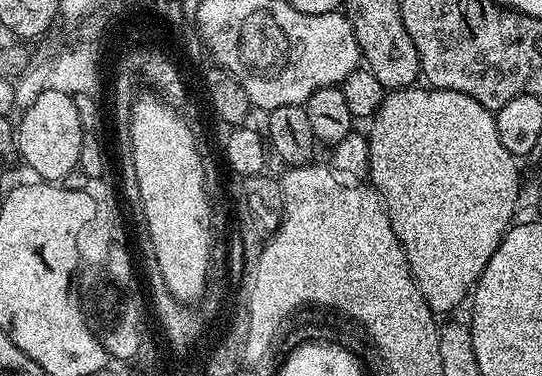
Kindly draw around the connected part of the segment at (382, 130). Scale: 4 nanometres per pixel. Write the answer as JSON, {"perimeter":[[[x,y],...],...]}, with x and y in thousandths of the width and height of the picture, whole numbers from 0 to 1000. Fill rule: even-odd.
{"perimeter":[[[777,223],[745,229],[740,239],[720,239],[710,253],[710,293],[703,293],[703,314],[696,314],[696,346],[688,346],[688,487],[710,505],[707,524],[718,527],[718,559],[725,559],[725,601],[732,601],[732,622],[740,622],[740,644],[747,644],[747,665],[755,665],[755,686],[762,694],[762,718],[769,718],[769,739],[777,739],[777,761],[784,761],[790,803],[799,803],[804,824],[823,824],[836,803],[856,806],[878,761],[891,713],[899,713],[899,691],[921,660],[928,628],[948,598],[946,566],[954,559],[954,535],[961,527],[961,452],[956,423],[948,420],[935,394],[928,394],[928,372],[921,372],[915,311],[886,282],[869,255],[854,255],[854,245],[830,239],[801,239]]]}

